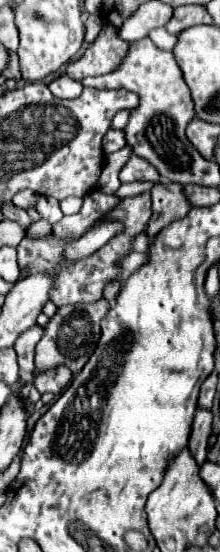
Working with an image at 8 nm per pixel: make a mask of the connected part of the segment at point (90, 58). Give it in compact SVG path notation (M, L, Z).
M103 20L97 40L85 50L85 54L79 60L67 64L67 76L83 80L87 76L99 76L111 72L111 68L115 68L115 64L123 60L125 52L127 52L127 42L119 40L111 24Z

